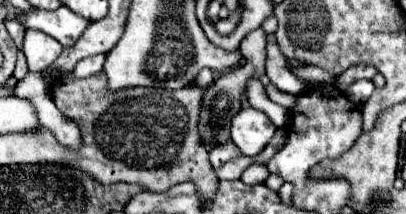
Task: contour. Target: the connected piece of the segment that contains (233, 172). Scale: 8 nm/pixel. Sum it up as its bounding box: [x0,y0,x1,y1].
[217,155,251,179]

